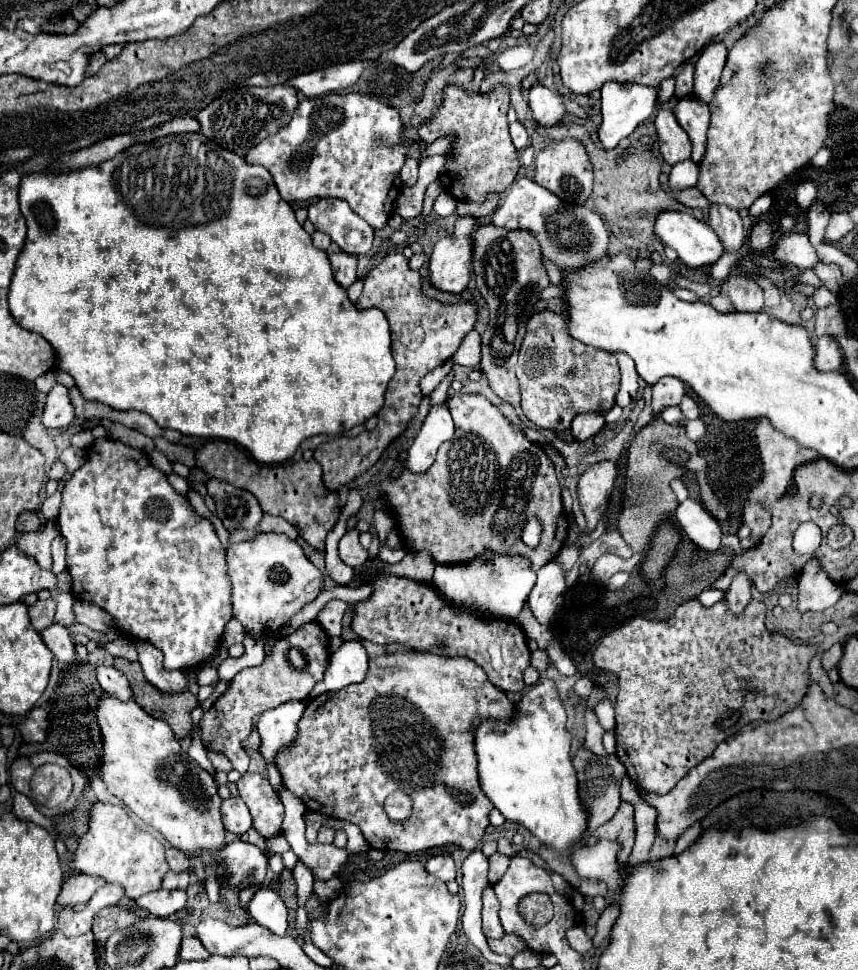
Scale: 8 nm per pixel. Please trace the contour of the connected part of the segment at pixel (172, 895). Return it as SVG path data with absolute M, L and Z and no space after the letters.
M154 890L146 896L140 896L136 904L144 910L148 910L152 916L172 916L186 904L186 892L184 890Z

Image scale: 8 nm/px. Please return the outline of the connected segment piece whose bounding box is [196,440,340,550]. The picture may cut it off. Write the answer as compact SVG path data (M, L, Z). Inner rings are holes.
M214 440L214 442L208 442L202 448L198 448L196 460L198 460L198 466L202 470L206 470L210 476L216 476L220 480L228 480L236 488L244 488L244 490L252 492L258 498L260 508L264 512L268 512L272 516L286 518L290 524L294 524L294 528L298 530L298 534L312 548L324 550L326 534L334 528L334 524L336 524L336 520L340 516L340 508L338 508L338 494L326 490L324 484L322 484L322 468L318 466L316 460L308 460L308 462L306 460L300 460L300 462L286 462L286 464L260 464L246 450L242 450L238 444L226 442L226 440Z

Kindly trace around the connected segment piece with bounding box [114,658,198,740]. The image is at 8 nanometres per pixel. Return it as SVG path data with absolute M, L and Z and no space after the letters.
M116 658L114 666L128 678L132 684L136 702L140 708L144 708L150 716L166 722L174 736L178 740L186 738L192 730L192 710L198 708L198 698L190 692L178 692L178 694L168 694L144 680L142 668L138 662L128 662L124 658Z

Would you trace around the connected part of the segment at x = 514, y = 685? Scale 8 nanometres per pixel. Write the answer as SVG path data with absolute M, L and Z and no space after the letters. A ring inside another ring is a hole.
M376 576L372 580L374 592L370 594L368 600L362 600L356 604L356 612L354 612L354 620L352 620L352 628L360 638L366 638L374 644L404 644L410 646L416 652L430 652L430 654L438 654L438 656L466 656L470 660L474 660L488 676L488 680L504 690L504 692L522 692L524 688L524 680L522 674L524 670L530 666L530 650L526 644L526 636L522 632L522 628L514 622L508 620L482 620L480 616L468 612L468 610L454 610L450 608L436 592L430 584L418 584L416 580L410 578L398 578L398 576Z

